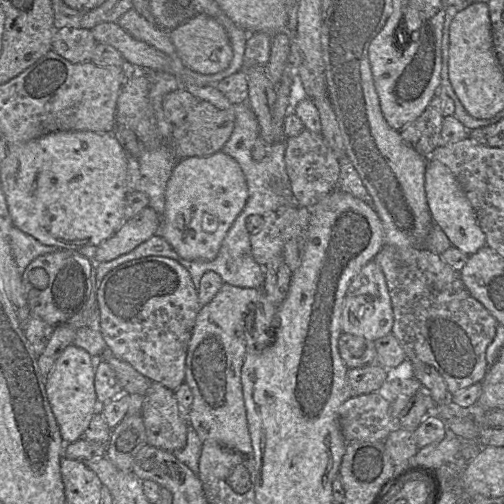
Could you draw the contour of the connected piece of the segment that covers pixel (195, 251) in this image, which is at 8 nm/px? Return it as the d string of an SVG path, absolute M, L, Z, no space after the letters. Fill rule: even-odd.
M219 151L207 157L180 159L167 183L162 237L189 261L212 261L248 198L248 186L239 163Z

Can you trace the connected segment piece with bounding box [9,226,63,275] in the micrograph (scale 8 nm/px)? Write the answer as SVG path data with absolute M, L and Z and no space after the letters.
M12 226L10 230L9 241L12 256L20 275L22 275L29 263L38 256L63 249L56 246L44 245L15 226Z

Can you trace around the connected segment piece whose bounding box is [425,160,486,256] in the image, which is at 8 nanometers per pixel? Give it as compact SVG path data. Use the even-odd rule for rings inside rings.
M429 160L427 163L425 193L433 224L439 226L453 247L470 256L486 246L485 234L469 200L449 168L439 161Z

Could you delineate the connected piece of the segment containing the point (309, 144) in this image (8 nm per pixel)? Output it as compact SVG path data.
M304 129L298 136L286 139L285 165L295 202L299 206L309 208L337 189L339 160L321 133L316 134Z

